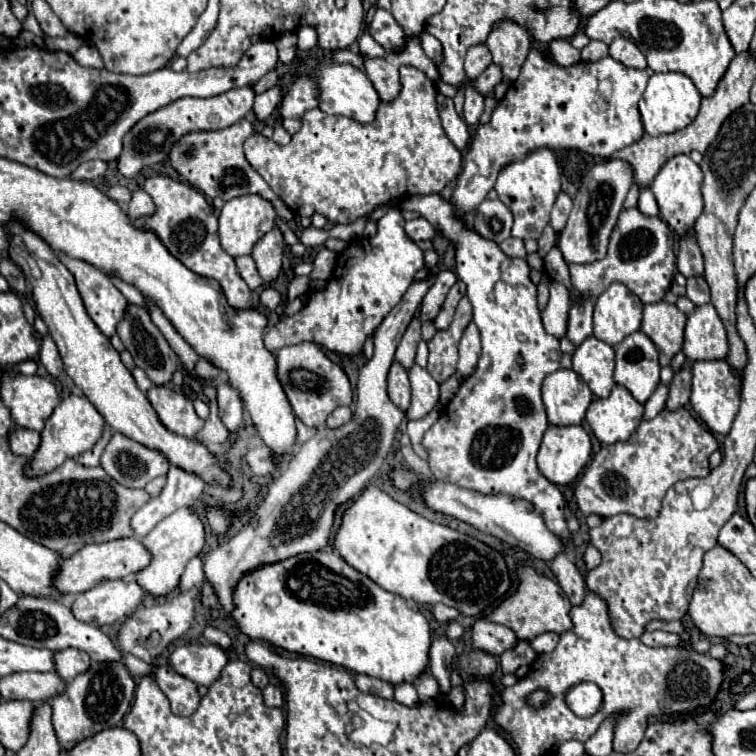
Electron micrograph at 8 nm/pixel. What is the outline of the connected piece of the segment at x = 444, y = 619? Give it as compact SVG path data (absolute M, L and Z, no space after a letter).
M436 603L434 605L434 617L438 623L448 623L448 621L454 621L456 617L460 615L460 611L456 607L448 607L444 603Z

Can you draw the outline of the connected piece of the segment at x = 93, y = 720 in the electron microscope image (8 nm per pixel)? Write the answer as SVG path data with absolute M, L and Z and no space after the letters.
M104 661L92 663L88 671L76 675L66 683L64 693L50 699L52 705L52 725L56 737L64 749L70 749L76 741L90 737L102 729L120 727L122 717L128 713L128 707L134 697L136 683L122 661Z

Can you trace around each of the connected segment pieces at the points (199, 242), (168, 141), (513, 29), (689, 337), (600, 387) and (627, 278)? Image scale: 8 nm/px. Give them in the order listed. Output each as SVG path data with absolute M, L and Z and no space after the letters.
M150 177L144 181L144 191L152 197L156 211L152 215L144 215L134 219L134 225L138 229L148 229L160 237L164 247L188 269L194 273L206 277L206 279L216 279L224 291L224 297L228 305L236 311L244 311L250 307L250 289L240 277L236 269L236 261L232 255L228 255L218 237L218 219L214 215L212 205L208 199L198 193L194 187L174 181L170 177Z
M254 85L236 87L228 93L210 97L210 99L198 99L198 97L182 97L180 101L174 101L172 105L166 105L164 109L158 109L156 113L150 113L148 117L140 119L124 137L124 149L118 159L118 169L124 177L134 177L140 173L142 167L156 165L168 157L168 149L188 131L204 129L204 131L216 131L226 129L246 117L248 111L252 111L254 105Z
M504 19L492 27L486 45L492 53L494 63L502 67L502 81L506 85L516 81L528 57L528 51L532 49L530 31L512 19Z
M710 303L696 307L692 317L688 317L682 351L690 361L726 359L728 355L726 329Z
M586 337L572 355L572 369L586 381L596 397L608 397L614 387L614 349L612 345Z
M636 207L622 209L616 229L610 235L608 255L592 265L568 265L572 277L572 299L576 295L590 295L596 299L612 283L624 283L636 293L642 303L656 303L672 285L676 255L672 249L672 231L660 217L644 217Z

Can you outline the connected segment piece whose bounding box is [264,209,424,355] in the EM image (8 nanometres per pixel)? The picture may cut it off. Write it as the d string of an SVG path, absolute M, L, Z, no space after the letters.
M390 209L378 221L378 233L374 237L362 239L356 245L350 245L340 255L338 265L326 285L308 293L304 307L296 315L276 323L264 335L266 349L274 353L286 345L312 341L342 355L362 353L366 339L374 335L390 309L400 303L402 295L414 279L414 273L422 267L422 249L404 233L404 219L400 211Z

